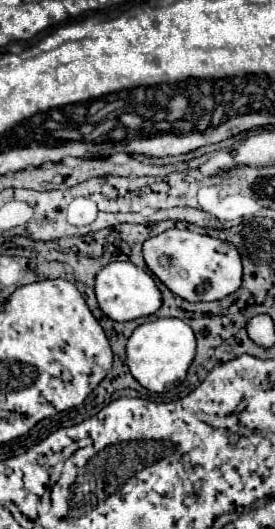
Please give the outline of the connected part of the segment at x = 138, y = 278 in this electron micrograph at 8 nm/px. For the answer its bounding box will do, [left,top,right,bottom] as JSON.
[95,261,161,321]

